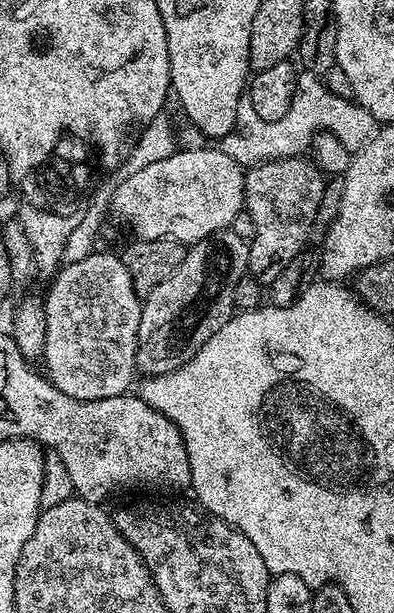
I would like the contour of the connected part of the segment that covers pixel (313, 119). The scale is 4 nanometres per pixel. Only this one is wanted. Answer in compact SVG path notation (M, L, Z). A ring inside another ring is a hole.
M302 73L297 76L295 96L291 108L280 121L264 121L256 115L252 101L243 97L238 102L238 121L236 129L221 140L221 150L226 151L243 168L249 169L260 163L271 163L274 159L289 159L303 154L311 146L319 132L336 136L350 153L369 143L374 138L376 122L372 113L354 102L353 98L338 97L326 88L317 75Z

